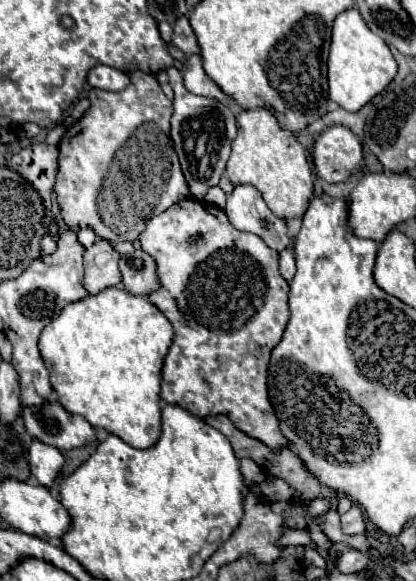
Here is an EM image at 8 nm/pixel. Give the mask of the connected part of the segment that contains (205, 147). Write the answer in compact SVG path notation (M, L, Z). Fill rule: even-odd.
M171 67L167 71L167 75L169 75L169 83L171 83L173 91L175 91L173 115L171 115L171 139L173 139L175 151L179 155L181 167L187 173L191 195L197 197L197 199L203 199L207 189L217 185L221 175L223 175L223 171L225 171L225 163L227 163L229 151L231 151L231 141L237 135L235 115L231 113L231 109L227 105L221 105L221 101L201 97L201 95L193 95L191 91L187 91L185 85L183 85L181 73L175 67ZM193 153L215 153L217 155L217 157L203 157L203 163L199 163L199 167L195 167L195 169L199 169L199 171L195 171L195 173L199 173L197 183L191 183L193 179L189 177L189 171L187 171L187 165L191 165L193 159L197 161L197 157L193 157ZM199 179L203 179L203 181L199 181Z

